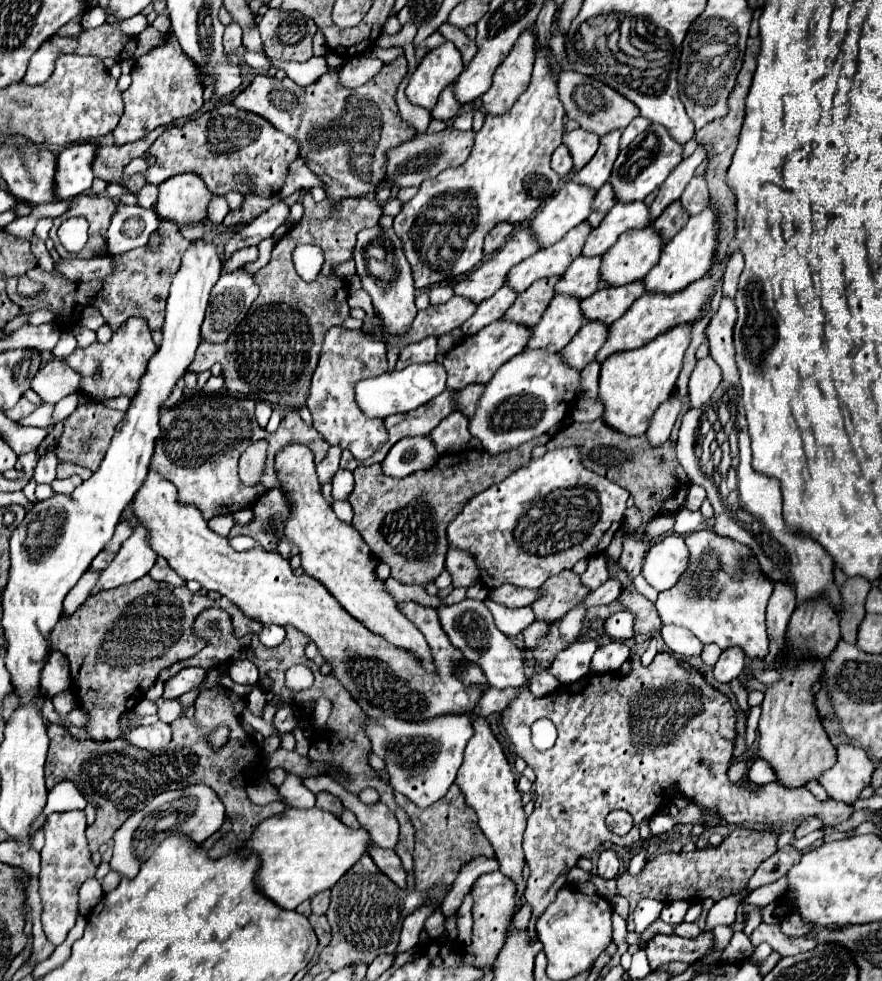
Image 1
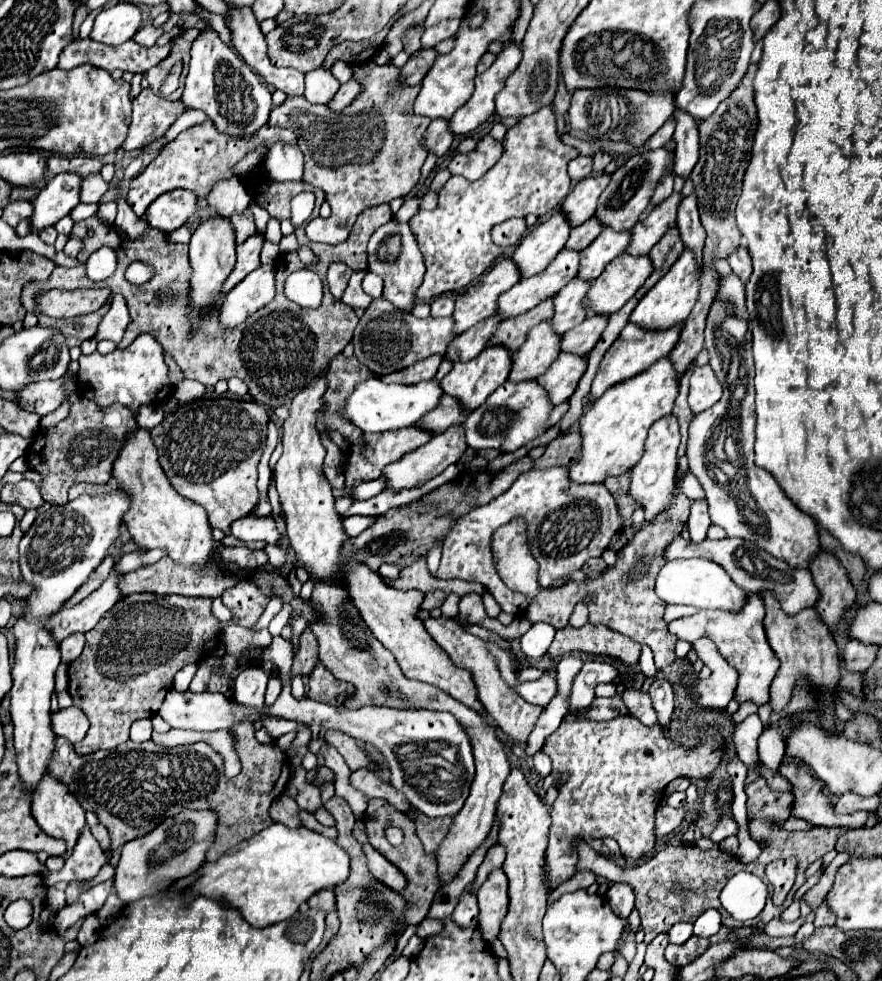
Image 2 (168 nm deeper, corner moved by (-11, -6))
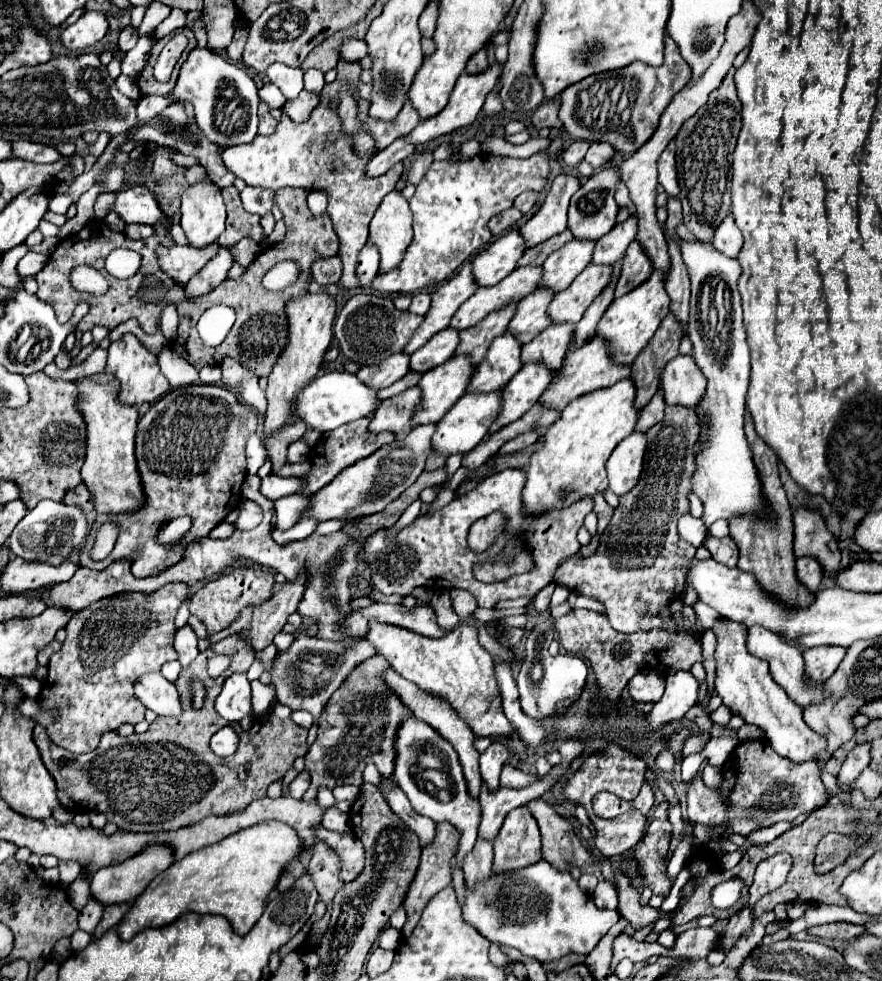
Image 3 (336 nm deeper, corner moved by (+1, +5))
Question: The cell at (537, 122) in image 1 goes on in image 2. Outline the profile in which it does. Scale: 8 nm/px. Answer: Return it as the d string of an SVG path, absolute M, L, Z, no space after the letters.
M551 106L519 118L517 124L507 130L503 148L503 156L485 176L475 182L451 176L439 190L437 208L429 212L421 210L409 220L427 266L417 298L431 300L443 292L455 292L469 286L501 256L501 248L491 240L491 228L495 224L527 214L545 216L569 194L571 180L567 176L567 162L579 156L579 150L561 142Z

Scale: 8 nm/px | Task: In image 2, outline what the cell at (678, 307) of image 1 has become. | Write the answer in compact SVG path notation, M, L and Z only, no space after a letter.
M629 322L629 324L621 330L621 334L619 334L619 338L613 342L613 346L605 352L605 356L603 356L603 360L601 360L601 364L599 364L597 376L595 376L595 380L593 380L593 384L591 384L589 398L591 398L591 400L599 398L609 386L613 386L613 384L617 384L617 382L623 382L623 380L627 380L627 378L631 378L631 376L635 376L635 374L647 370L655 360L667 356L667 354L675 348L675 344L677 344L677 340L679 340L681 326L683 326L683 322L677 324L675 328L667 328L667 330L647 330L647 328L641 328L639 324Z

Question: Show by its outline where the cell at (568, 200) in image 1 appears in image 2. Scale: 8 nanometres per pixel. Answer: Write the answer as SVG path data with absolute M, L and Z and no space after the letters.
M557 208L557 212L549 220L541 222L531 232L527 232L521 244L511 254L511 258L521 268L521 276L529 278L541 272L565 246L569 232L569 218L561 208Z

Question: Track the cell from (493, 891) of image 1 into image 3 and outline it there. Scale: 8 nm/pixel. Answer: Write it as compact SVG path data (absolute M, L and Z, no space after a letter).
M477 839L473 851L467 853L463 861L463 873L467 885L473 885L479 879L489 877L491 863L493 863L493 843L485 839Z

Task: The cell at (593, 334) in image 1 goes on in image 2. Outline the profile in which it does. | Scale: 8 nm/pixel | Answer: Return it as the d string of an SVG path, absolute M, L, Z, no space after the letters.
M561 352L555 364L543 376L539 376L539 382L549 392L551 402L561 404L575 392L585 370L587 356L573 356L571 352Z

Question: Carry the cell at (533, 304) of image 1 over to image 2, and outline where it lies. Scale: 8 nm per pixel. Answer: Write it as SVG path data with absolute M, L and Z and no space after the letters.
M553 298L543 300L537 308L529 310L517 318L503 320L499 324L497 332L493 334L493 338L489 340L489 344L503 344L509 350L517 350L525 342L529 328L533 328L541 320L549 320L549 318L553 318Z

